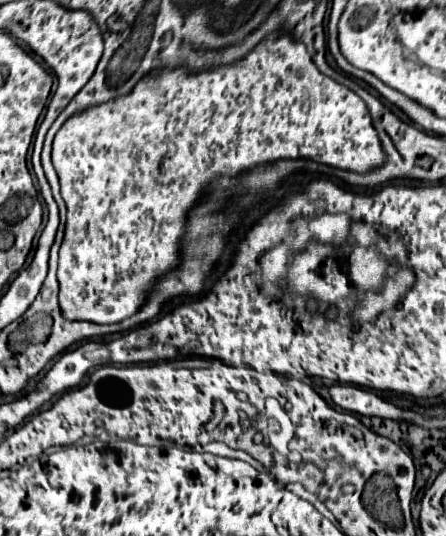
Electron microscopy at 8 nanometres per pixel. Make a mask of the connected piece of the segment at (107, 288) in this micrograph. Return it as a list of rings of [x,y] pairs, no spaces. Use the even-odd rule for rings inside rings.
[[[288,33],[264,39],[232,67],[198,75],[188,75],[182,69],[154,73],[140,81],[128,97],[118,97],[70,117],[52,145],[52,163],[68,207],[58,265],[64,317],[118,323],[136,313],[158,277],[178,265],[178,243],[186,213],[208,183],[218,173],[234,177],[242,169],[282,157],[306,157],[358,173],[384,163],[384,151],[364,101],[348,87],[322,75],[306,47],[292,41]],[[168,143],[176,145],[176,153],[164,165]]]

